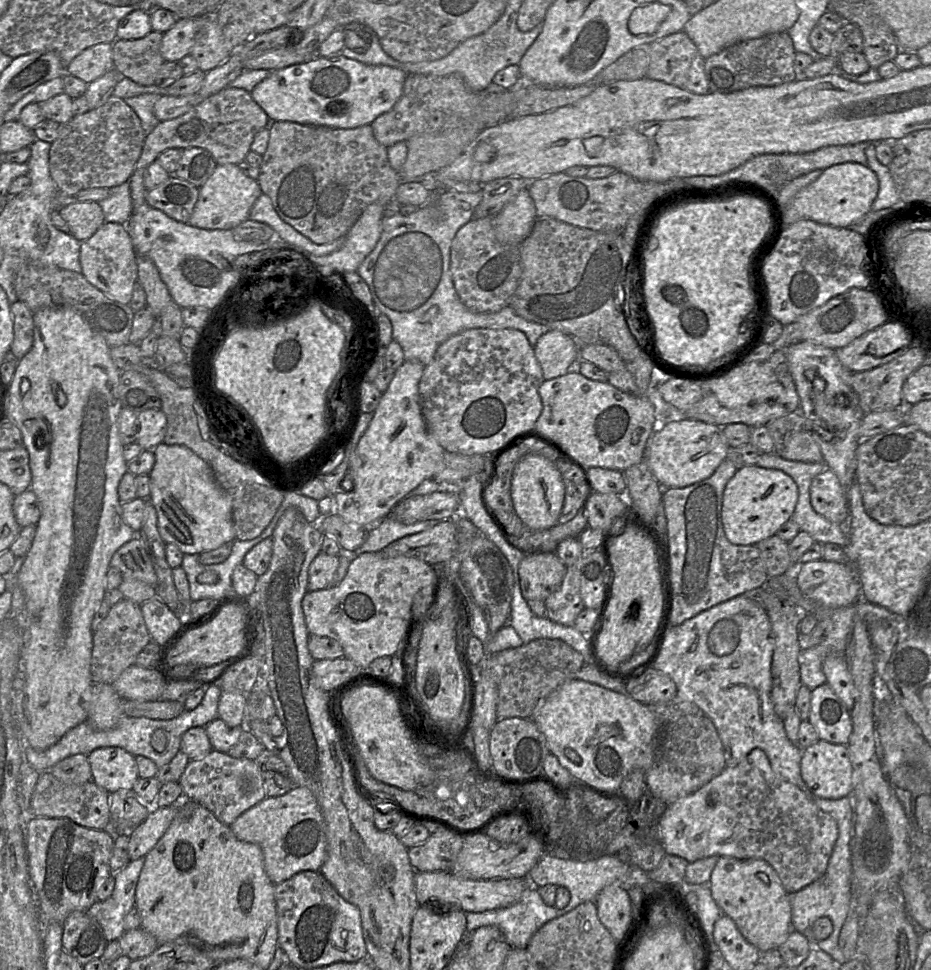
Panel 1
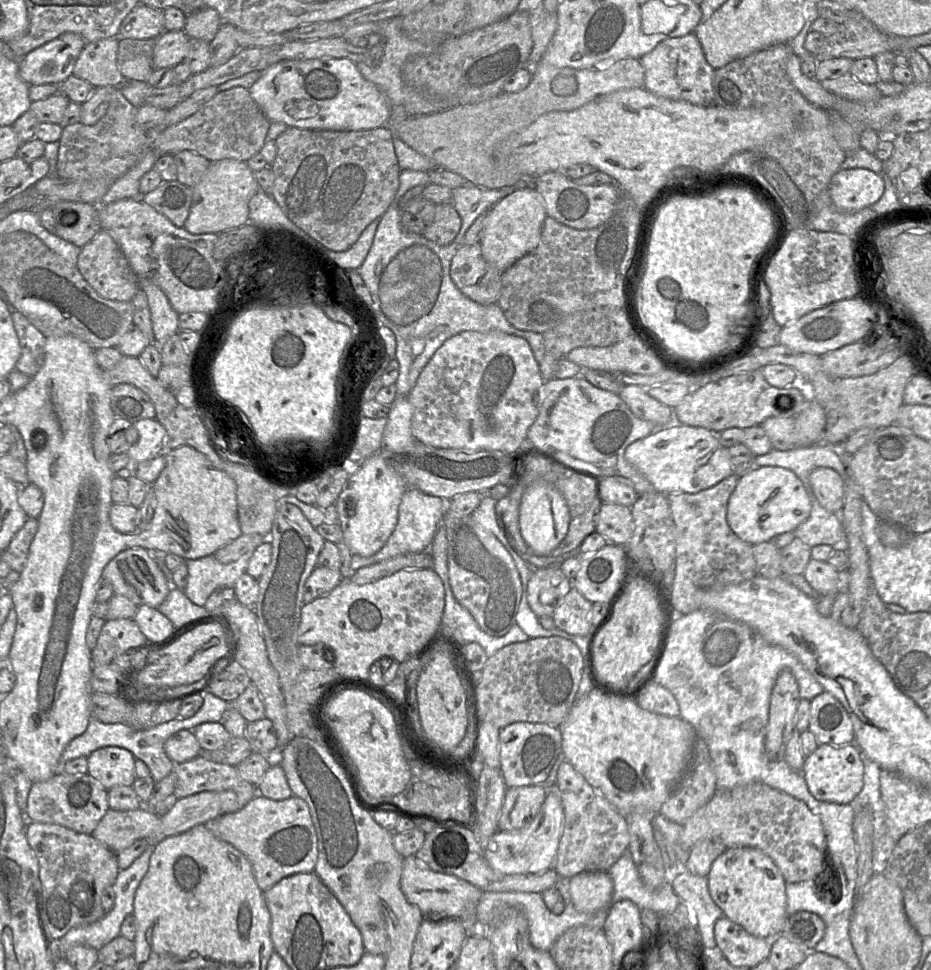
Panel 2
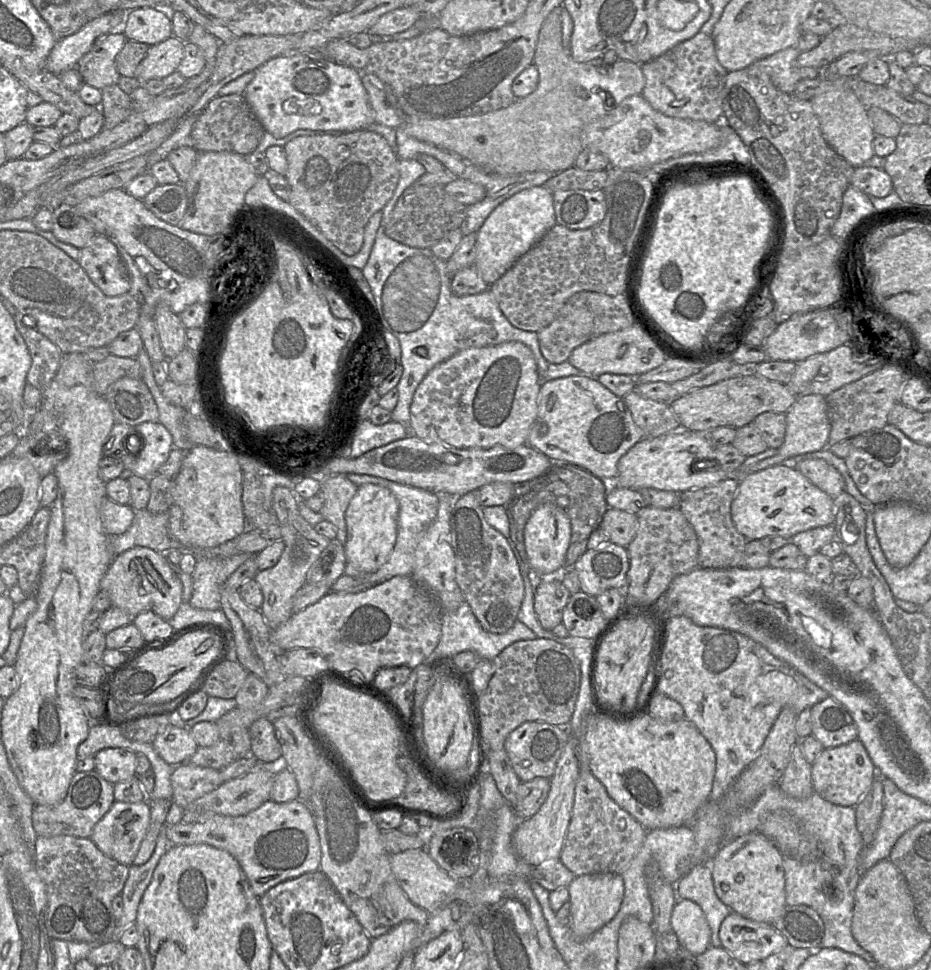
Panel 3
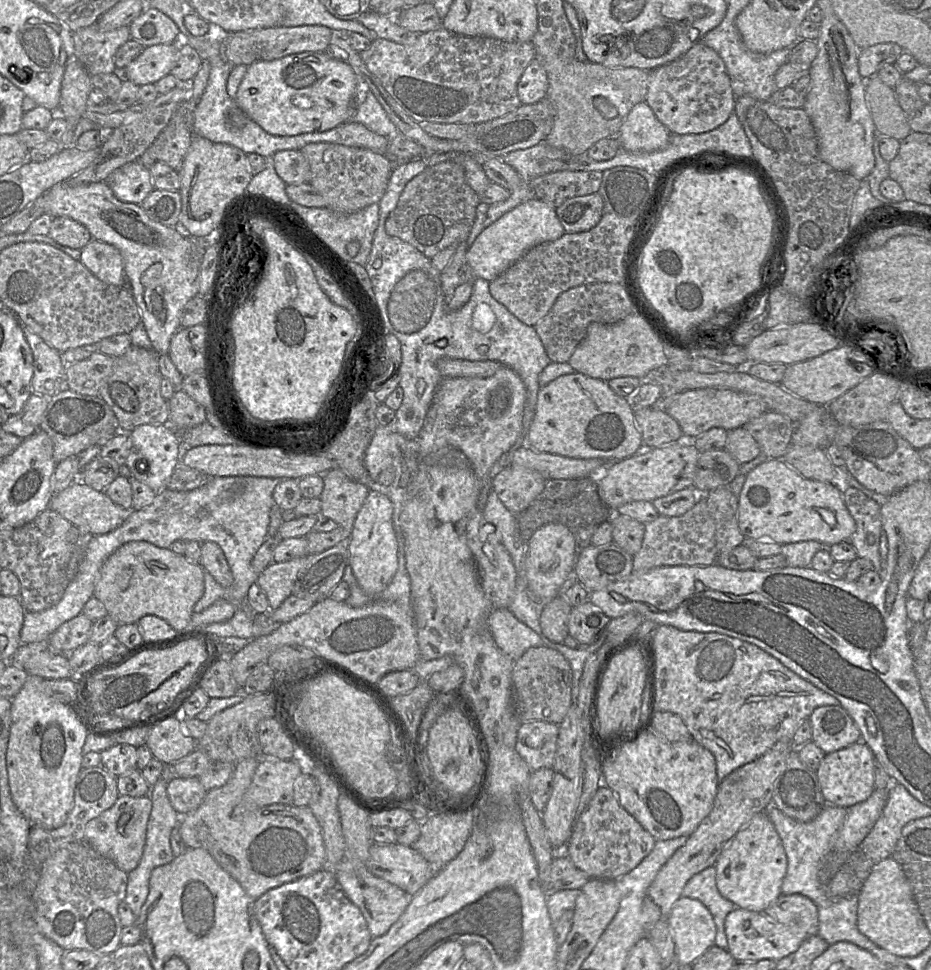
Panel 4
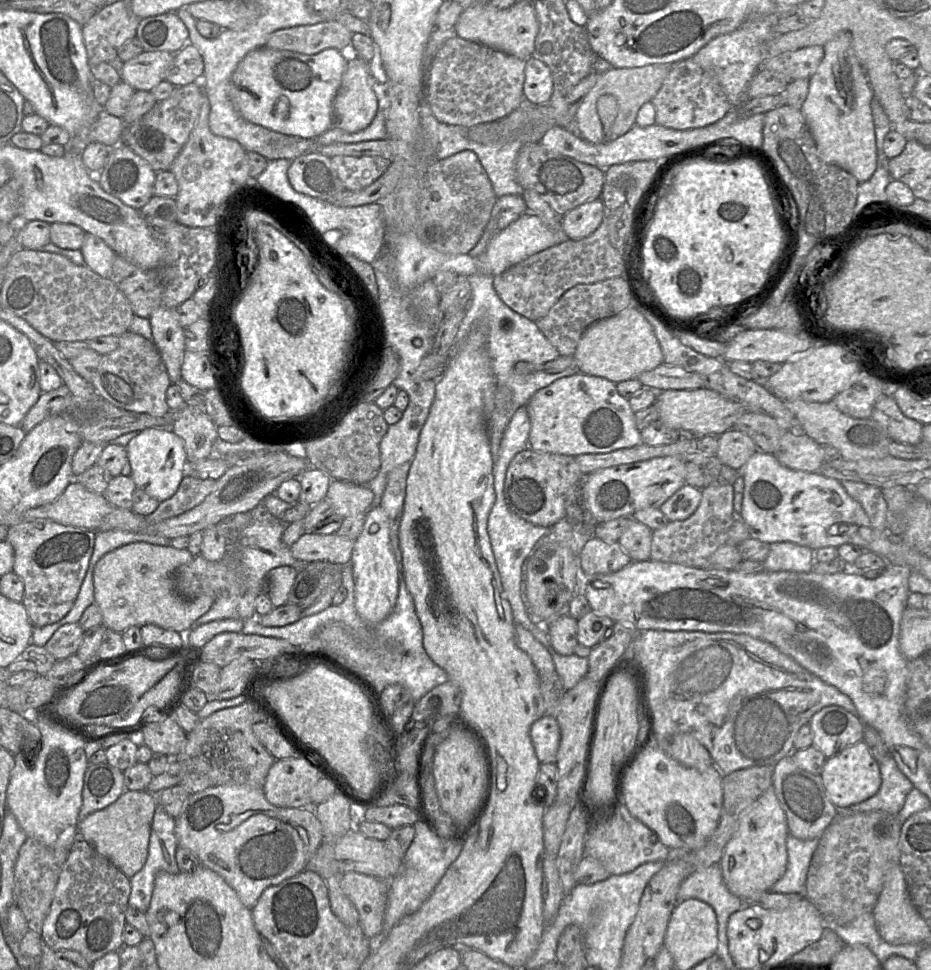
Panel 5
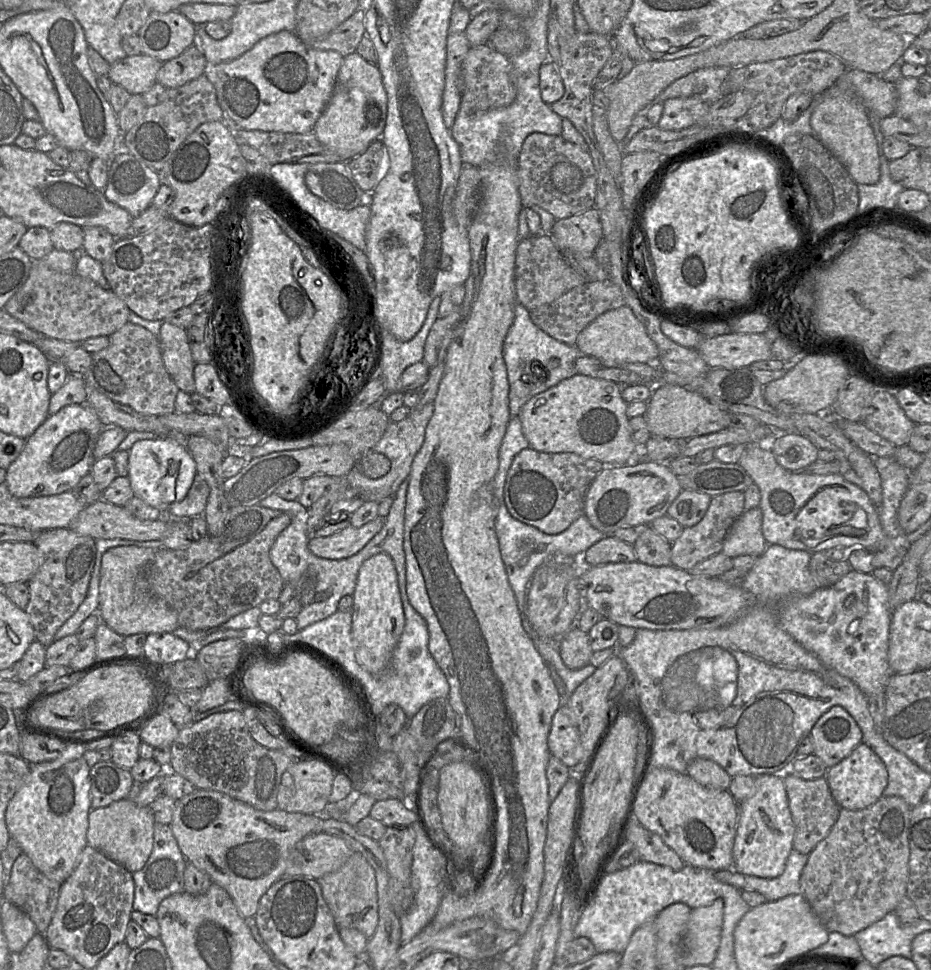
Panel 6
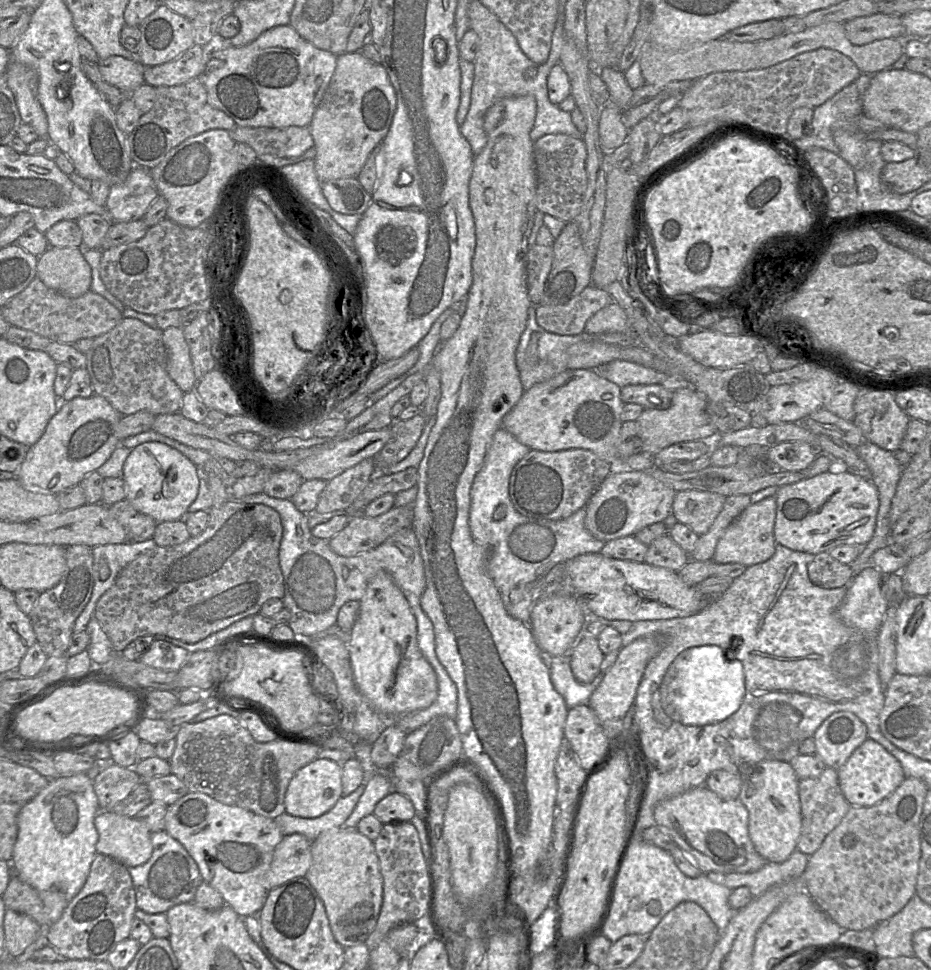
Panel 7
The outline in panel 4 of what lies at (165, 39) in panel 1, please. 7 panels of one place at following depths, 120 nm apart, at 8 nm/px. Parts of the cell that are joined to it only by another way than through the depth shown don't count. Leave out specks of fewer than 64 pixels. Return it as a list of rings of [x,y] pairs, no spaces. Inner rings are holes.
[[[178,43],[158,44],[144,51],[125,68],[129,81],[138,86],[154,84],[170,74],[177,57]]]

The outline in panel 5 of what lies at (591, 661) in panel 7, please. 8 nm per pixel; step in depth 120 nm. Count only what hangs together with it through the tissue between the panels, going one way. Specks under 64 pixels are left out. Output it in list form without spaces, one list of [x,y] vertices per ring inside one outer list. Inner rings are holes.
[[[568,613],[559,615],[546,623],[549,640],[555,650],[562,655],[574,654],[577,639],[577,619]]]

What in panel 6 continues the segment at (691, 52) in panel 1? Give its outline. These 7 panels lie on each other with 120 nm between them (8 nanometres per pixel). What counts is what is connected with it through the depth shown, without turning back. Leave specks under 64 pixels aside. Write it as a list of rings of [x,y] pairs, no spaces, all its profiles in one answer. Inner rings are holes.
[[[673,98],[663,102],[663,114],[656,127],[682,130],[697,124],[708,112],[709,103],[696,98]]]

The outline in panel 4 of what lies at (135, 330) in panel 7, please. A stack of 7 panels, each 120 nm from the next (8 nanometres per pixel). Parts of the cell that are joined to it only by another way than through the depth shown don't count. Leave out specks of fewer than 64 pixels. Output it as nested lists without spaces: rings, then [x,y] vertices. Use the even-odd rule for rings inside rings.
[[[131,344],[124,354],[115,357],[113,371],[100,388],[99,396],[113,410],[122,432],[132,432],[143,424],[169,424],[168,401],[161,395],[162,378],[153,347],[147,350]]]

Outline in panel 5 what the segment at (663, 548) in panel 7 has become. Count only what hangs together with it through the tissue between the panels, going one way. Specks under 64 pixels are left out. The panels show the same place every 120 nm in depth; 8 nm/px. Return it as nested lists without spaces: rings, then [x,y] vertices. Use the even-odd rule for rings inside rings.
[[[629,518],[627,527],[618,540],[632,561],[650,559],[653,531],[634,518]]]

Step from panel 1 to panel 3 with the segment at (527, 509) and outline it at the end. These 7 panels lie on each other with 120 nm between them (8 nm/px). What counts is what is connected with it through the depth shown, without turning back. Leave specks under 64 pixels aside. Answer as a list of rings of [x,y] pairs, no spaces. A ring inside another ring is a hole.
[[[555,504],[538,507],[528,519],[524,529],[524,543],[528,564],[541,577],[550,577],[565,564],[570,545],[571,522],[566,512]]]

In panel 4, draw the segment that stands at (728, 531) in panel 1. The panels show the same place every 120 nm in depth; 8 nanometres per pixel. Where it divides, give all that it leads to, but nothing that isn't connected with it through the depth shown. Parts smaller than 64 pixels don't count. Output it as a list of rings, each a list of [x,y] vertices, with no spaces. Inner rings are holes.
[[[782,458],[768,459],[753,469],[747,476],[738,498],[737,521],[744,538],[770,540],[780,545],[814,540],[830,547],[840,542],[849,542],[856,524],[848,511],[841,490],[835,483],[825,483],[802,477],[791,469]]]

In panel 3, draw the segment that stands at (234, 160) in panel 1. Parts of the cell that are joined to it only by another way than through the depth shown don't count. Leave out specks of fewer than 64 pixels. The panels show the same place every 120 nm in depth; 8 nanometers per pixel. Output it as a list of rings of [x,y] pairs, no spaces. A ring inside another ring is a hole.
[[[218,95],[198,114],[191,131],[192,147],[198,152],[228,151],[247,156],[256,150],[264,132],[244,95]]]

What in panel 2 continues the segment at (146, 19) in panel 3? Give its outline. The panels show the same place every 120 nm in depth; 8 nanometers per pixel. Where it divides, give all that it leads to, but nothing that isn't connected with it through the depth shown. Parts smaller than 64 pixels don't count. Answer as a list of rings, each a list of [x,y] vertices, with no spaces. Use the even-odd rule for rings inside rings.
[[[139,4],[122,21],[118,38],[156,39],[164,31],[163,11]]]

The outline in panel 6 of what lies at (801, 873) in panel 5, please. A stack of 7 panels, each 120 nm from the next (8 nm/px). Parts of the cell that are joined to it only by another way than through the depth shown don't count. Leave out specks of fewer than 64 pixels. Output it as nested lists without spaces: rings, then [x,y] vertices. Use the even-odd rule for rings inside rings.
[[[792,849],[784,871],[775,878],[760,878],[733,869],[714,871],[714,876],[720,882],[732,885],[741,891],[754,890],[762,894],[767,901],[775,901],[788,895],[802,893],[801,873],[807,860],[808,855]]]

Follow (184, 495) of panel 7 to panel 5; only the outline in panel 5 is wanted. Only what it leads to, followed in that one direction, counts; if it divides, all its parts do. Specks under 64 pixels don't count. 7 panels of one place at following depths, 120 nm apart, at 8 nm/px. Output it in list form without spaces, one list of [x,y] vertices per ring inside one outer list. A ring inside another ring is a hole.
[[[146,428],[138,432],[126,446],[127,458],[135,486],[159,502],[171,498],[187,474],[187,458],[183,440],[170,428]]]

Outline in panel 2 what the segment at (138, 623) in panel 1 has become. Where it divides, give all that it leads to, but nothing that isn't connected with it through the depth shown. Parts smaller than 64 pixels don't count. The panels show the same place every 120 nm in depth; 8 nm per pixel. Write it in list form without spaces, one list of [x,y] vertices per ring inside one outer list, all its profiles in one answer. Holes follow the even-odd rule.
[[[133,619],[106,620],[95,648],[91,650],[92,671],[93,668],[109,665],[117,656],[135,648],[145,639]]]

